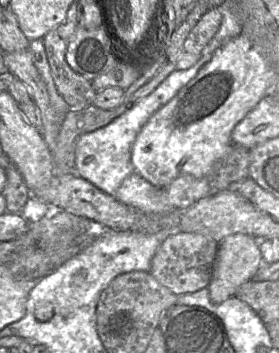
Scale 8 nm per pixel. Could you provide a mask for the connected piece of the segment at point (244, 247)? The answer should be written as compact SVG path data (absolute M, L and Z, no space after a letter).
M236 233L222 239L208 284L211 300L221 303L234 296L240 286L254 278L262 264L256 238Z

